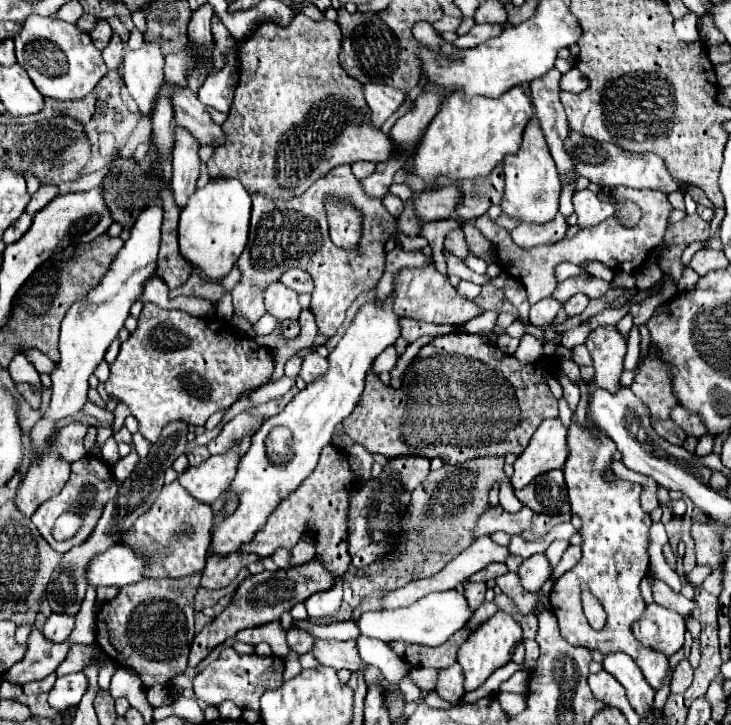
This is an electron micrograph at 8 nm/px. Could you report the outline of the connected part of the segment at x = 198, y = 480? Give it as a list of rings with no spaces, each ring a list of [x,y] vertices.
[[[233,443],[227,451],[211,455],[205,463],[187,467],[187,471],[179,475],[179,483],[201,503],[211,503],[211,499],[215,499],[215,495],[219,495],[219,491],[223,491],[237,475],[241,457],[239,443]]]

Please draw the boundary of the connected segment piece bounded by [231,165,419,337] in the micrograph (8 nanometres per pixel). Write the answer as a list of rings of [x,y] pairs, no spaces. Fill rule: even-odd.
[[[339,165],[331,169],[323,179],[317,179],[311,189],[307,189],[301,197],[295,199],[269,199],[265,195],[253,197],[253,213],[251,213],[251,231],[249,243],[241,253],[237,265],[243,273],[241,283],[231,291],[235,313],[255,325],[263,315],[263,299],[259,299],[259,291],[267,283],[273,283],[287,271],[289,267],[309,269],[313,277],[314,290],[311,293],[310,310],[315,316],[319,333],[333,337],[337,327],[345,319],[347,307],[353,299],[375,287],[385,269],[385,241],[395,231],[403,231],[405,235],[419,235],[419,221],[413,211],[413,201],[405,203],[405,211],[399,221],[395,221],[383,207],[379,199],[367,199],[359,181],[351,173],[349,165]],[[332,195],[333,199],[346,199],[362,214],[362,237],[353,249],[341,249],[329,239],[329,223],[325,196]]]

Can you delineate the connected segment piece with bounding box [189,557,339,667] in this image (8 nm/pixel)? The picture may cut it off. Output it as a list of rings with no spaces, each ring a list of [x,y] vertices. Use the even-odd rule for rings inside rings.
[[[319,557],[299,565],[299,567],[289,567],[289,569],[279,569],[279,571],[263,571],[257,575],[249,575],[239,589],[233,595],[233,601],[229,603],[229,607],[215,617],[209,625],[203,627],[203,631],[199,635],[195,635],[195,641],[191,645],[191,653],[189,653],[189,667],[195,667],[199,661],[203,661],[209,651],[213,647],[217,647],[219,643],[223,643],[225,639],[233,637],[237,631],[247,629],[247,627],[259,627],[271,621],[279,621],[281,615],[285,611],[289,611],[293,605],[303,603],[305,599],[309,599],[313,593],[319,591],[329,591],[335,581],[339,577],[335,573],[331,573],[323,561]]]

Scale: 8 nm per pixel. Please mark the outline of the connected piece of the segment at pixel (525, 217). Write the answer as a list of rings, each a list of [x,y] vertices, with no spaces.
[[[535,117],[525,127],[523,143],[515,155],[507,155],[501,163],[505,171],[505,195],[501,199],[501,211],[511,221],[529,223],[529,225],[545,225],[555,219],[559,213],[559,195],[561,195],[561,181],[555,171],[555,163],[547,151],[547,143],[543,133],[539,131],[539,123]]]

